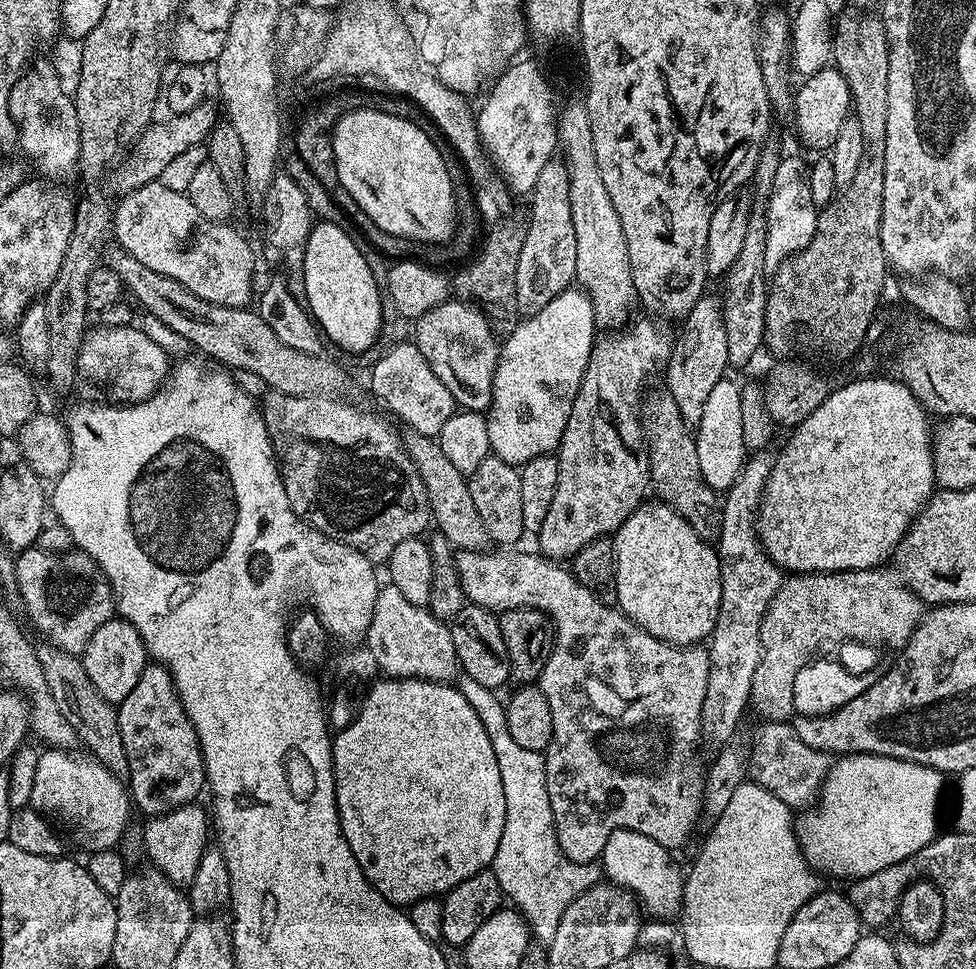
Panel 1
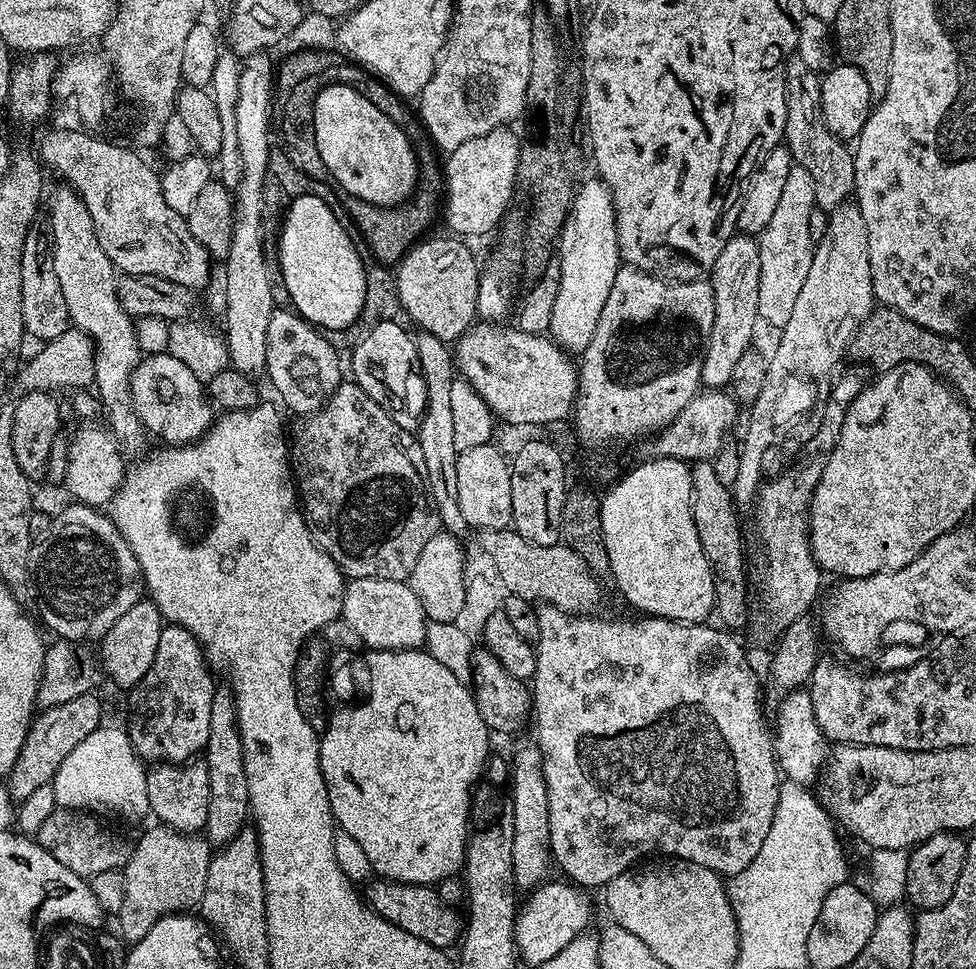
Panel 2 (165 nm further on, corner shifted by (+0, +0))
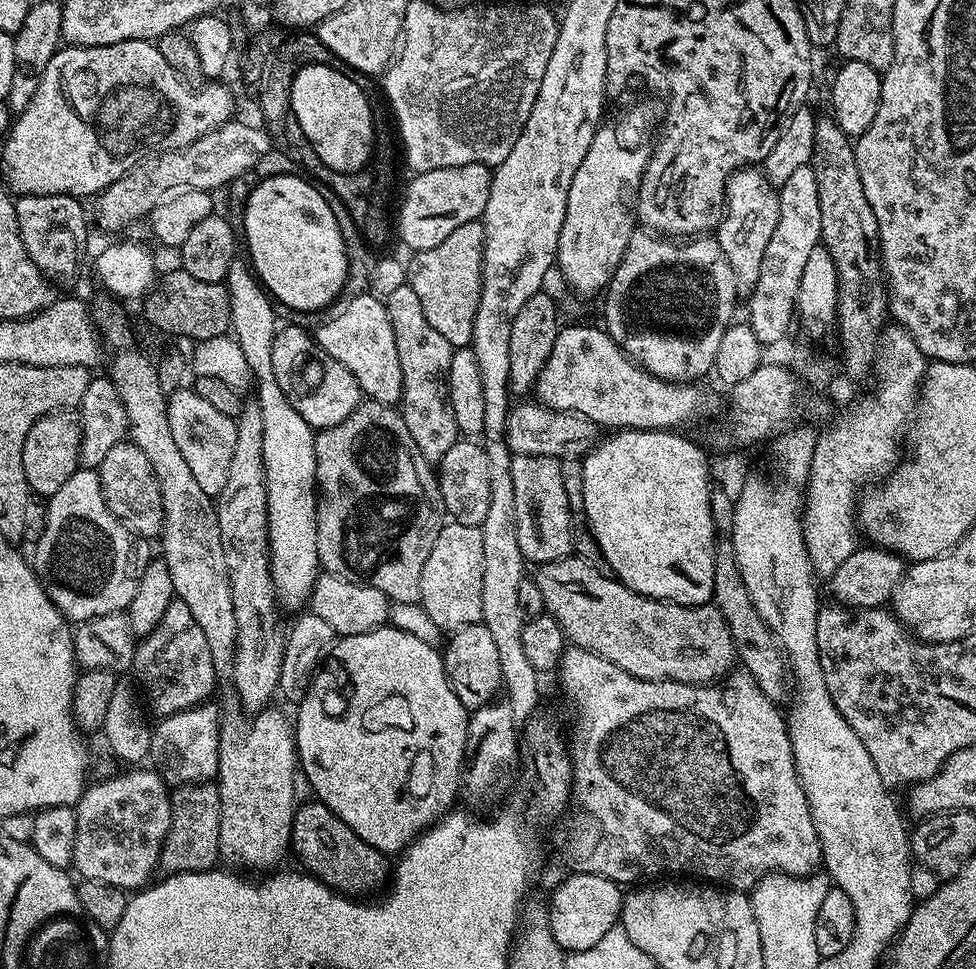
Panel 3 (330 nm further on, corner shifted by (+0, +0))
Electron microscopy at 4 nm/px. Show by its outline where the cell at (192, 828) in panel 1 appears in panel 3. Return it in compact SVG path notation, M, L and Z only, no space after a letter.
M212 703L195 704L193 708L187 708L173 716L163 717L159 721L160 725L155 725L152 728L148 755L155 771L159 772L165 784L169 786L207 784L217 779L220 771L220 725L222 717L220 717L219 706Z

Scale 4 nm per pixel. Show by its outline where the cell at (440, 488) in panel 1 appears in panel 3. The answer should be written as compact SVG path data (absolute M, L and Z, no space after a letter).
M573 554L549 564L541 564L535 569L534 579L542 590L544 612L556 619L558 626L562 626L564 639L569 645L590 650L622 666L622 670L631 676L643 680L711 684L723 680L733 671L737 663L736 647L730 626L726 626L726 618L722 618L722 610L718 610L715 603L690 606L643 596L630 590L607 571L599 572L592 562L591 559Z

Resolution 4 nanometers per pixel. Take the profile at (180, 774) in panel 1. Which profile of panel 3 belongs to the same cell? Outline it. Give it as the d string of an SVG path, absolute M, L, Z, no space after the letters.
M175 599L170 602L170 606L166 606L166 614L162 614L162 622L158 622L158 626L154 626L154 630L150 630L150 634L137 643L131 671L136 672L137 678L140 679L139 687L142 692L144 687L143 695L146 697L147 707L151 711L153 708L160 718L173 716L182 710L193 708L195 704L203 704L211 697L208 695L211 694L212 687L218 683L218 677L214 670L214 662L210 658L210 646L206 646L202 629L198 627L194 614L190 614L186 602Z

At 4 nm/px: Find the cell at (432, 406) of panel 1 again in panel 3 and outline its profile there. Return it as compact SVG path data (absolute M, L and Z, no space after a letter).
M363 294L351 297L340 313L329 315L328 321L315 329L314 339L334 362L342 362L358 382L361 393L379 404L399 405L402 394L402 366L398 362L398 346L394 342L394 326L390 326L388 305L379 296Z

